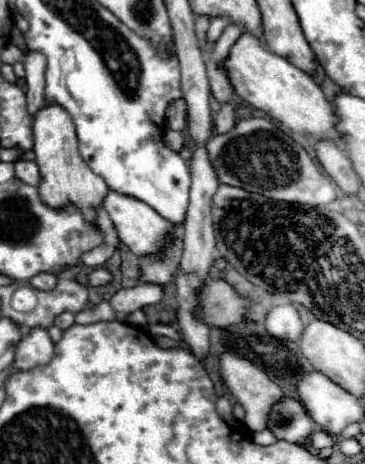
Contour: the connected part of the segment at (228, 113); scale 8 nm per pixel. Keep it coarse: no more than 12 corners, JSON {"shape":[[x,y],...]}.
{"shape":[[222,105],[216,119],[216,135],[228,133],[236,123],[234,105]]}

